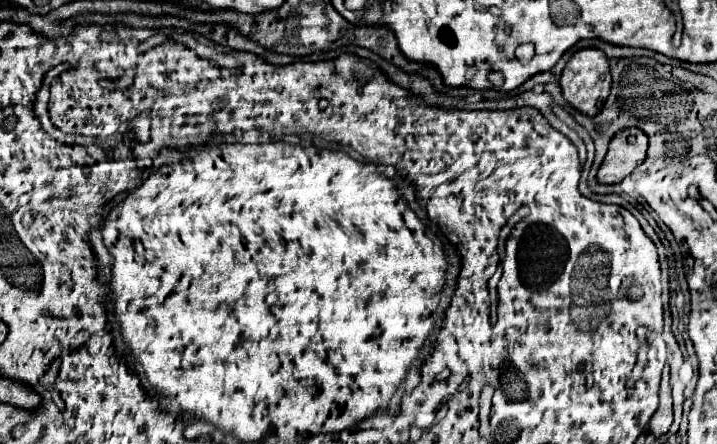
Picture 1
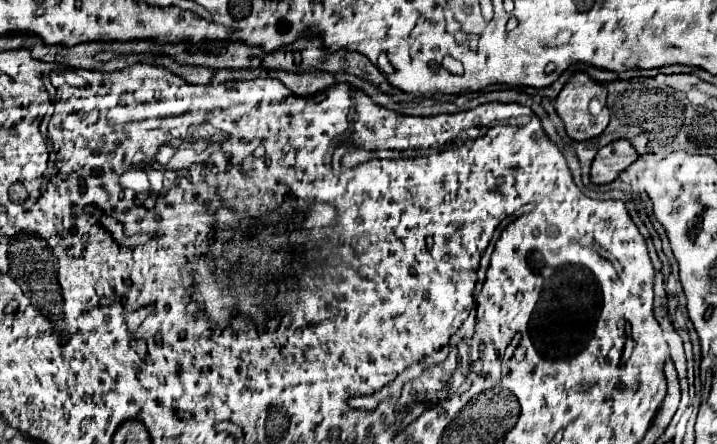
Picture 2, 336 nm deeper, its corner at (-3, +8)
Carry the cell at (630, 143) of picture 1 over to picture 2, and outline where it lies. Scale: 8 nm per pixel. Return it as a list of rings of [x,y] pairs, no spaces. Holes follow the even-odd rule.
[[[616,140],[600,148],[592,162],[592,182],[594,184],[614,182],[620,176],[620,172],[626,170],[636,158],[638,152],[634,152],[628,140]]]

